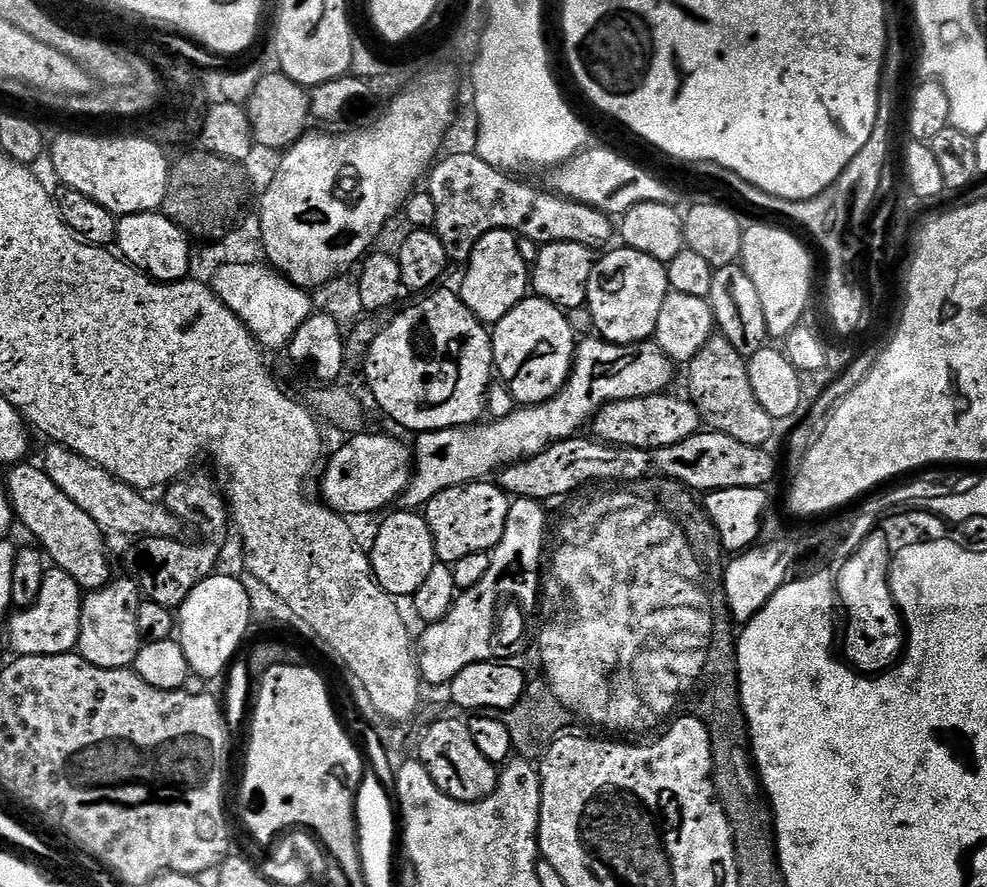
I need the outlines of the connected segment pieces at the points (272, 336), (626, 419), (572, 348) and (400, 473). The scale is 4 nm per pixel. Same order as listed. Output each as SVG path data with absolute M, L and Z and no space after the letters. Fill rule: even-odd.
M263 263L224 264L212 277L210 287L226 307L234 310L236 317L250 329L261 349L264 350L269 350L268 348L283 349L288 341L292 339L292 335L298 330L298 326L302 326L302 322L306 322L306 318L311 316L314 311L312 300L308 297L311 295L305 289L296 284L291 284L288 279L277 275L271 267L265 266Z
M657 394L655 396L643 396L642 398L630 398L622 402L610 402L606 406L602 406L602 410L591 421L590 429L592 428L591 435L599 440L601 444L612 444L616 448L637 448L638 450L650 450L651 448L665 448L666 446L674 446L678 442L682 442L686 438L690 438L694 433L701 431L702 421L700 418L699 410L695 408L690 399L682 398L679 400L676 396L668 396L669 394Z
M532 294L491 329L492 362L499 383L514 394L517 405L541 404L563 390L572 372L578 343L571 322L564 316L567 316L565 309L555 308L550 301Z
M353 435L327 460L322 468L324 481L319 495L323 503L345 518L364 516L367 512L383 513L389 506L403 497L412 481L414 452L392 436ZM385 507L385 508L384 508ZM384 508L384 509L383 509Z

